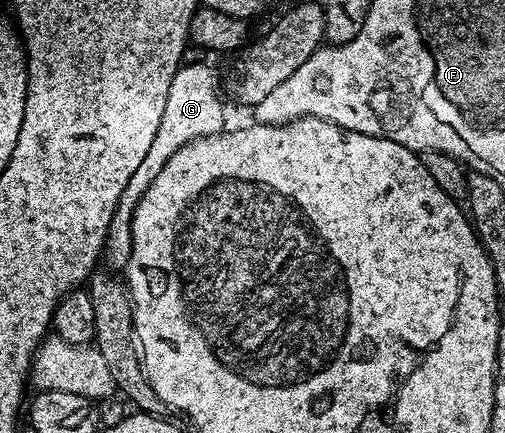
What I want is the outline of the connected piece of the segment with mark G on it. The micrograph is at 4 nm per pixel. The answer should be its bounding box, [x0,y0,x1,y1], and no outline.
[102,62,226,274]

